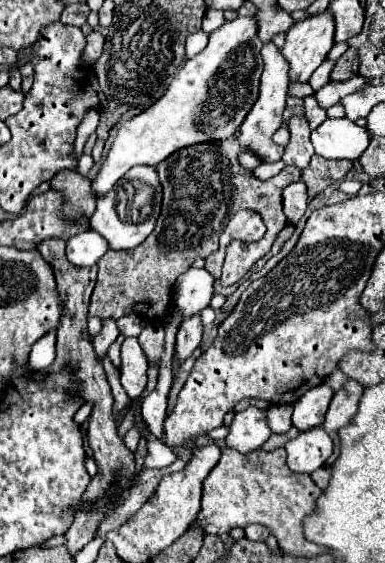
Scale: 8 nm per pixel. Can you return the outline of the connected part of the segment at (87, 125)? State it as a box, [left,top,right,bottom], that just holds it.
[76,110,98,156]

